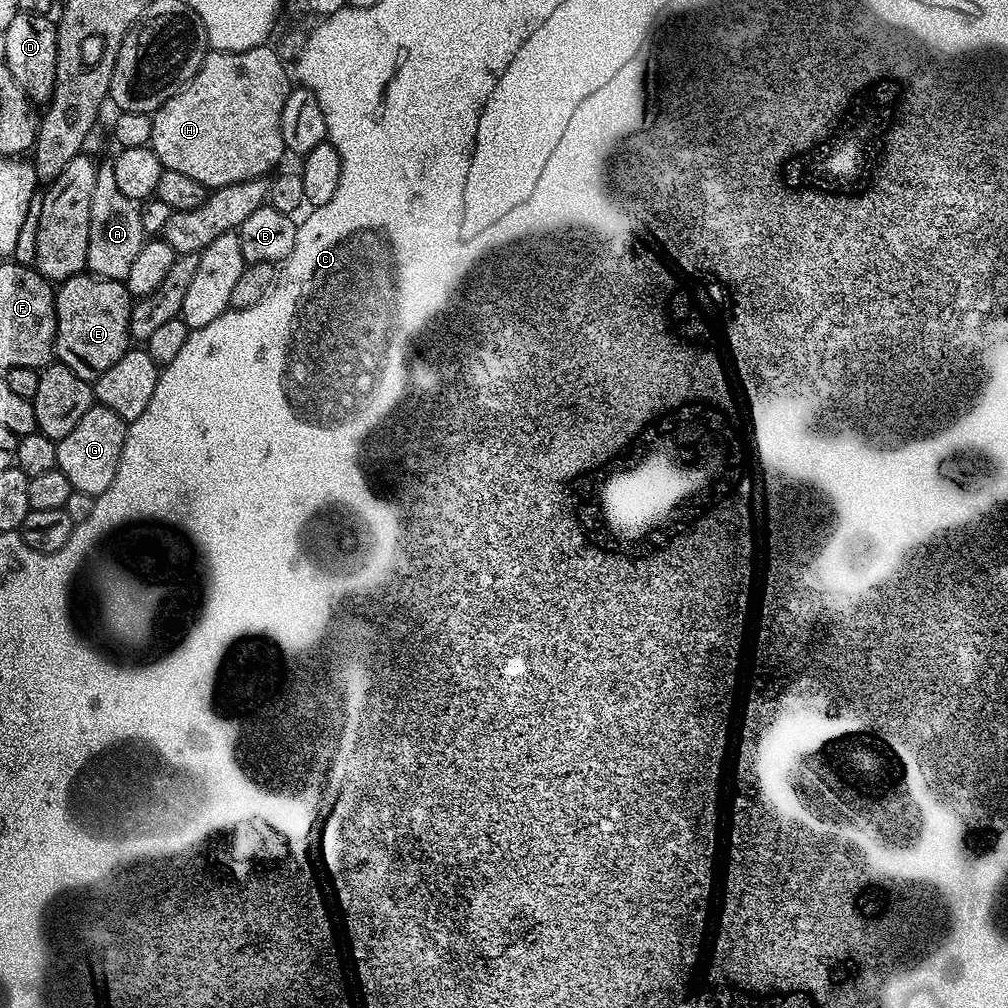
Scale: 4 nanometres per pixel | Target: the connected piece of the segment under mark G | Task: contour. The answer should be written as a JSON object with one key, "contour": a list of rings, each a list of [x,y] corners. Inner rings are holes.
{"contour":[[[99,402],[93,403],[92,408],[78,418],[78,426],[58,441],[56,453],[57,465],[70,478],[75,491],[99,494],[109,488],[110,482],[115,481],[114,474],[120,471],[125,435],[126,422],[123,418]]]}

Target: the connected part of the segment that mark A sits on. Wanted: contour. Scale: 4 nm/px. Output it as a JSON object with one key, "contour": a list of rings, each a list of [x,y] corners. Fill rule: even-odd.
{"contour":[[[101,161],[97,165],[94,192],[91,195],[90,234],[85,267],[91,273],[108,280],[125,281],[131,263],[138,256],[145,239],[139,205],[119,190],[111,161]]]}

